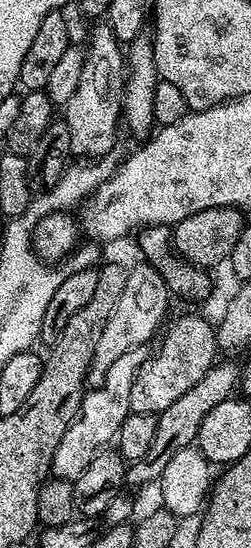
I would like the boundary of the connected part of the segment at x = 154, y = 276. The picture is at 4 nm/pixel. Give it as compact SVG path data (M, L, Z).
M146 262L138 263L134 268L128 269L123 295L119 297L115 310L111 310L111 318L107 318L107 326L103 326L103 335L95 346L95 354L87 377L90 385L101 384L107 370L111 370L111 362L115 362L122 354L127 354L131 350L145 348L148 340L153 335L156 337L159 329L166 323L165 315L169 312L169 300L171 301L169 288L164 284L156 268Z

